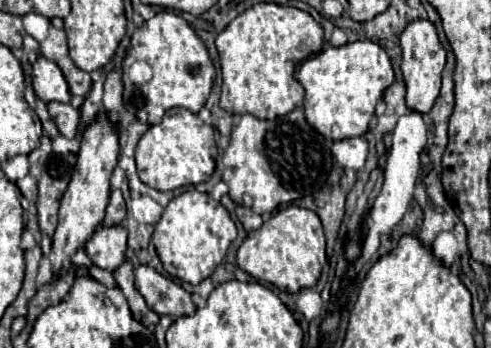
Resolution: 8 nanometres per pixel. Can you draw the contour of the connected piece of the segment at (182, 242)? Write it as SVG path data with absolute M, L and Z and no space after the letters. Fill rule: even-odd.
M189 189L169 201L159 223L155 225L151 241L157 249L157 255L165 271L171 277L197 285L215 271L215 267L221 263L235 237L237 229L233 219L229 217L229 211L209 193L199 193L197 189Z

